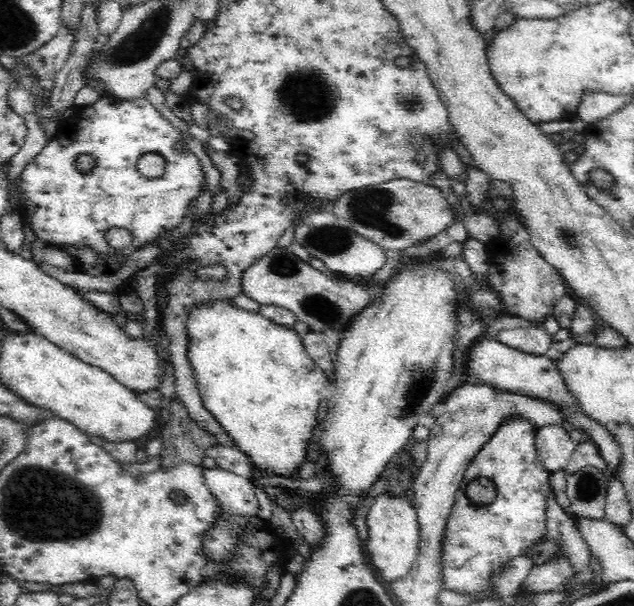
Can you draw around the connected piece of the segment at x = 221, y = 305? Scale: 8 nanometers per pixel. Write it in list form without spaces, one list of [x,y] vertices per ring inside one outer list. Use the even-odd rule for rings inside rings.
[[[228,298],[194,306],[186,328],[188,358],[206,411],[226,430],[234,445],[248,456],[257,475],[296,478],[302,462],[309,460],[312,430],[314,444],[317,443],[316,414],[322,401],[321,391],[332,384],[325,371],[307,353],[300,334],[293,328],[276,325],[259,312],[242,310]]]

